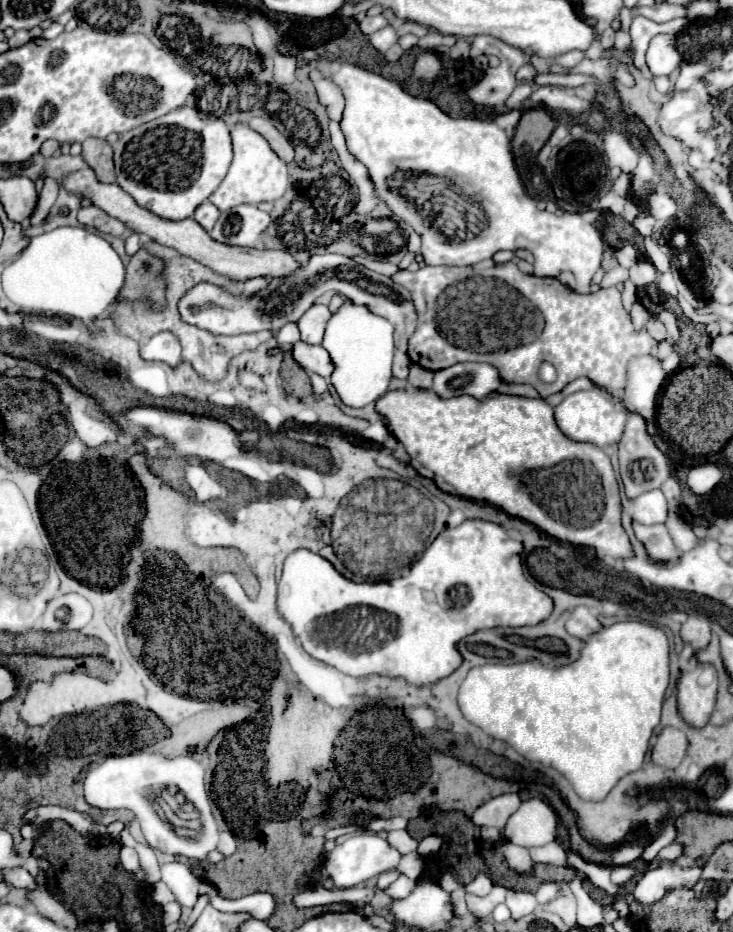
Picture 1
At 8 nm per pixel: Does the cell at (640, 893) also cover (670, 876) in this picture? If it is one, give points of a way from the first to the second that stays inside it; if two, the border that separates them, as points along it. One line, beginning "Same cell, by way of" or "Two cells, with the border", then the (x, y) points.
Same cell, by way of (655, 880)

